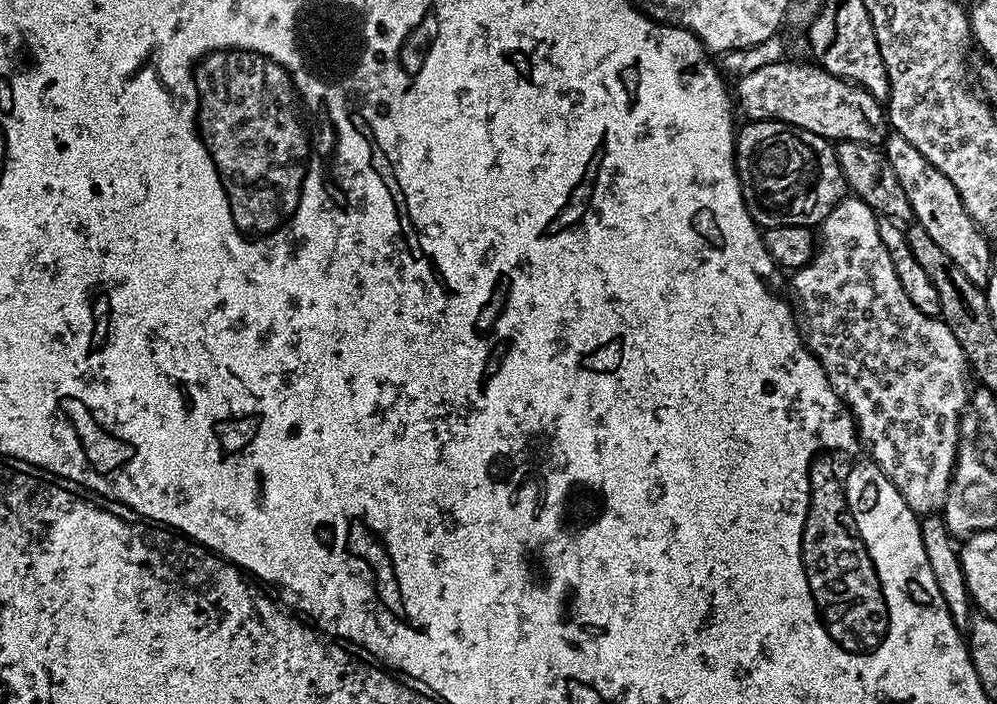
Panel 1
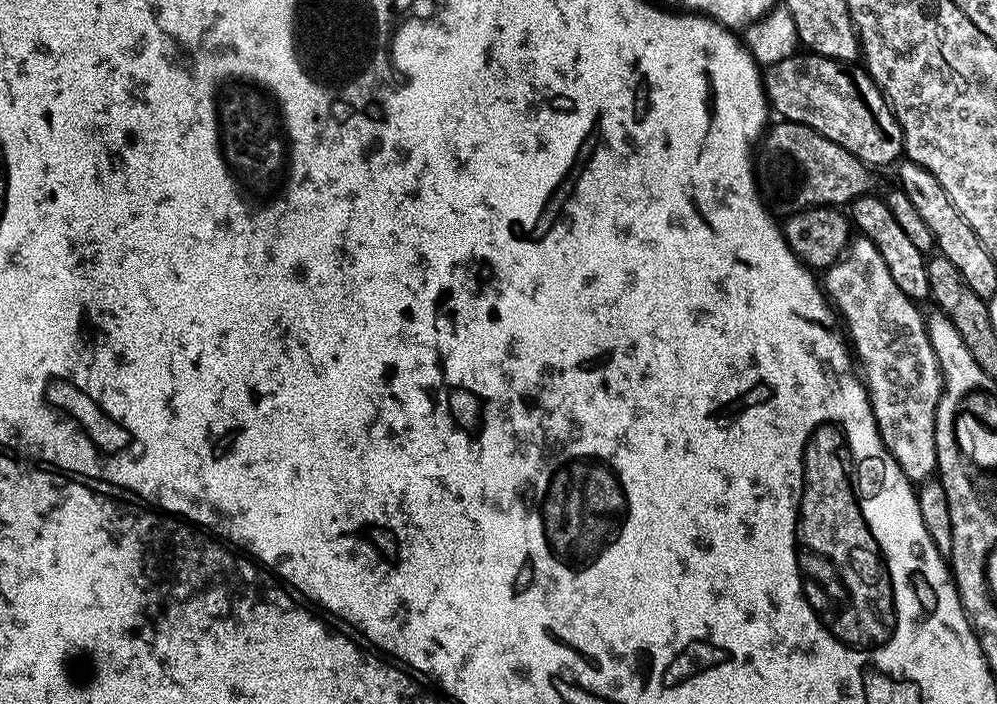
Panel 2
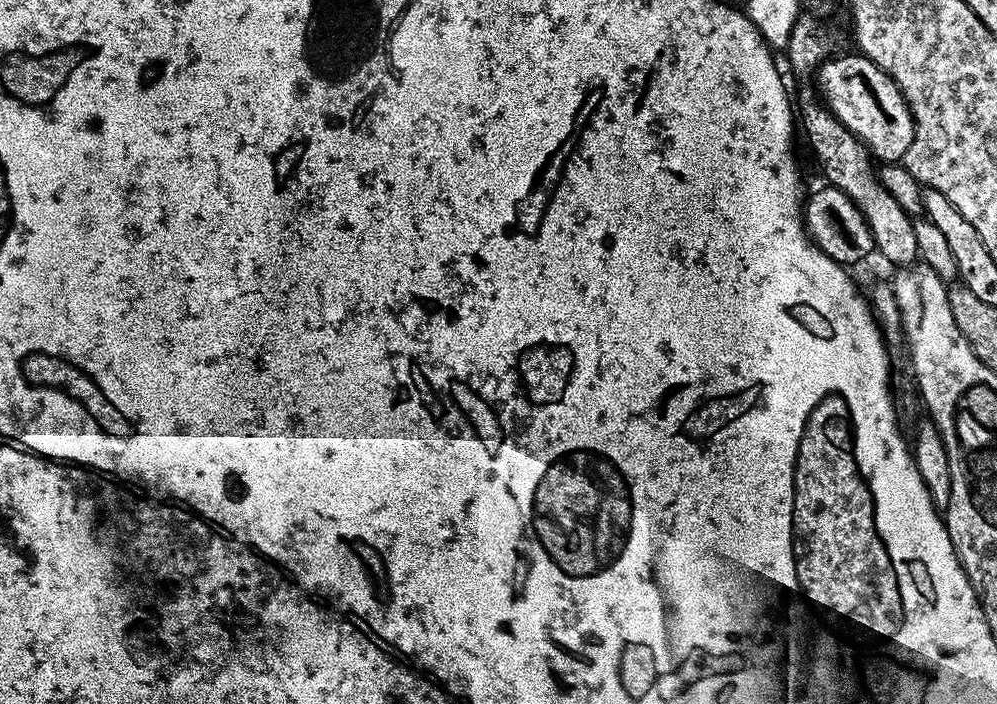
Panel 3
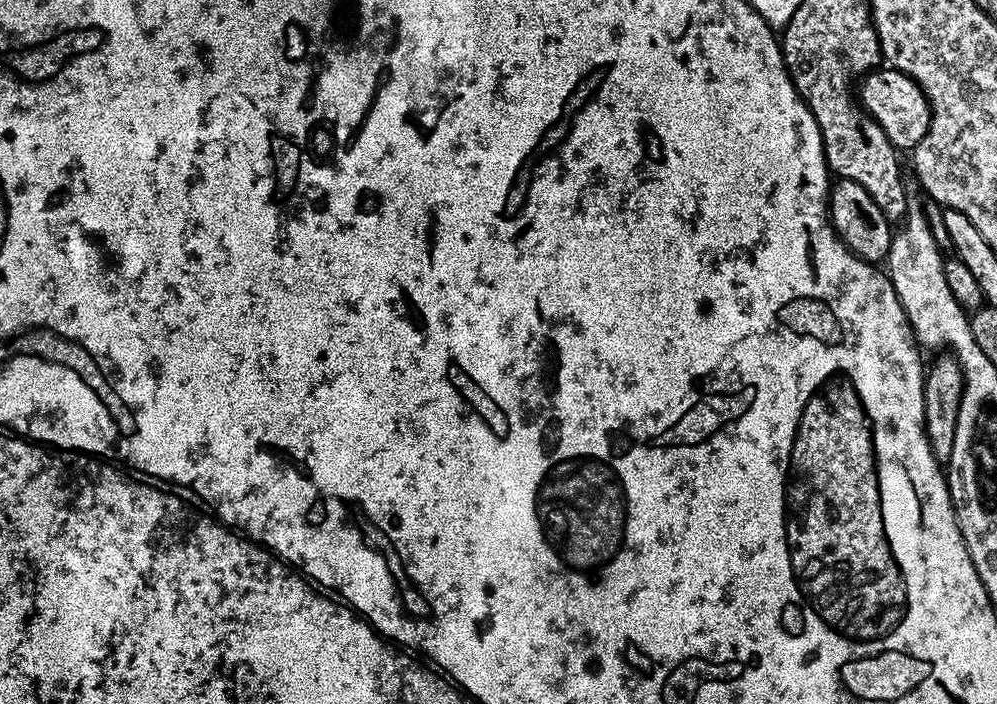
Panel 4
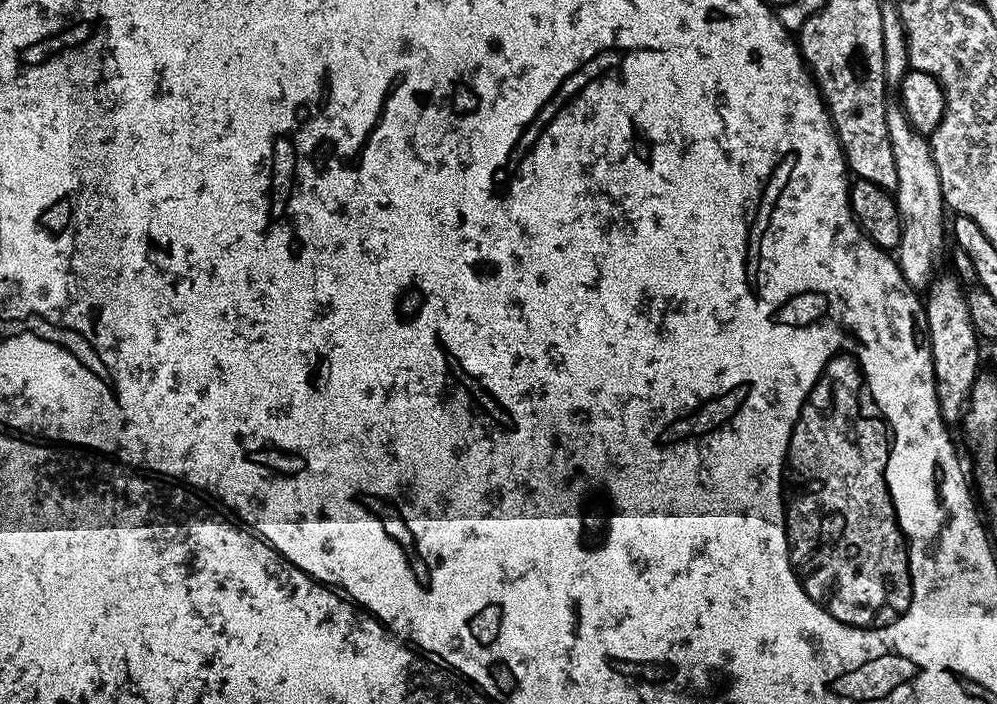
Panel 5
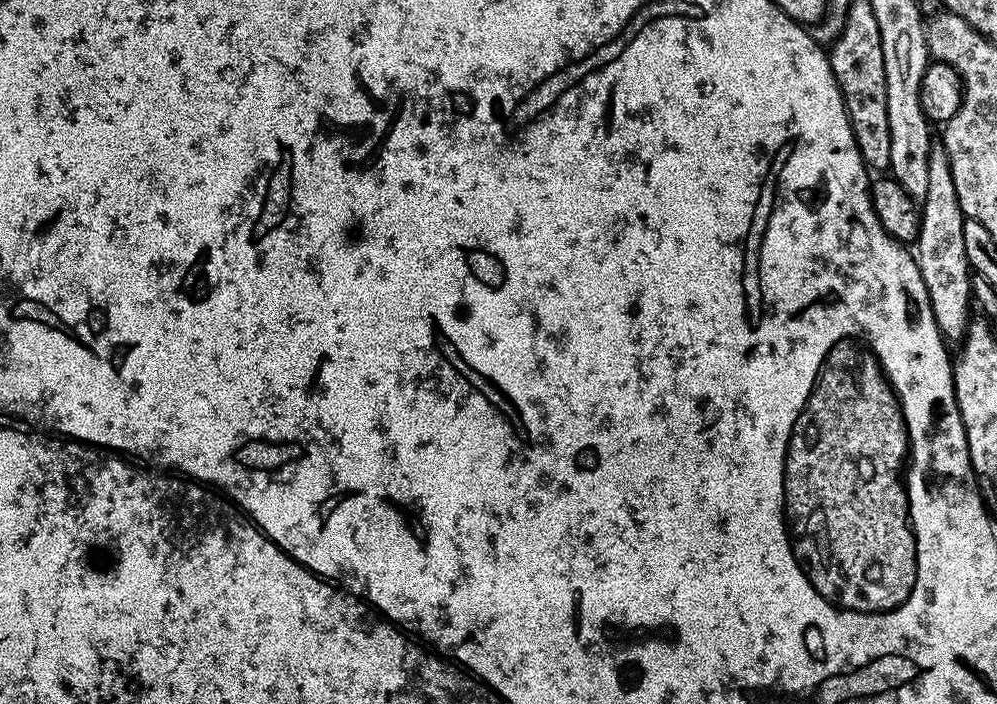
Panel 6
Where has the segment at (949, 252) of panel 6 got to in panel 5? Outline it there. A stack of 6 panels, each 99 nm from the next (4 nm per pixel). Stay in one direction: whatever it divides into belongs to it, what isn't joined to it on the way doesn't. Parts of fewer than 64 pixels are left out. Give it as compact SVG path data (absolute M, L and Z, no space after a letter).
M947 274L947 276L937 275L926 289L924 314L928 318L928 345L930 346L932 365L934 366L934 386L938 394L940 417L945 424L952 426L955 425L955 420L957 423L961 419L968 403L968 396L972 392L972 386L981 373L979 372L980 348L976 345L978 337L974 326L970 322L970 310L966 306L965 285L960 283L956 276L952 274Z

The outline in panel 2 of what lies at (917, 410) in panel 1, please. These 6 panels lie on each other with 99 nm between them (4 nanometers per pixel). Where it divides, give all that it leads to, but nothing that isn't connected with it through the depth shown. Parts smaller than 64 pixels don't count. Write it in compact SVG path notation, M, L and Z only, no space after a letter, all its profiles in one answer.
M863 234L849 243L837 264L823 269L822 287L850 341L882 442L908 480L933 479L936 407L944 392L944 379L930 344L925 313L916 309L917 301L898 290L878 246Z

